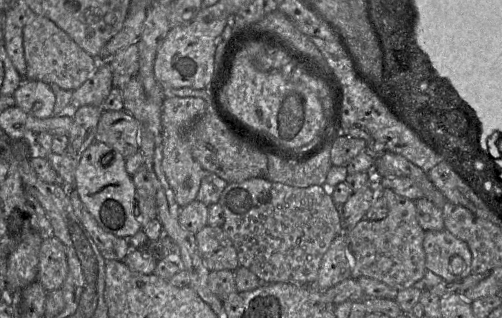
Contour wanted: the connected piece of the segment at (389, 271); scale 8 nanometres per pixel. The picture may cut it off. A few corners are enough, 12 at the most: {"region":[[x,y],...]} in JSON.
{"region":[[378,190],[387,217],[343,231],[352,277],[398,291],[427,270],[415,202]]}

